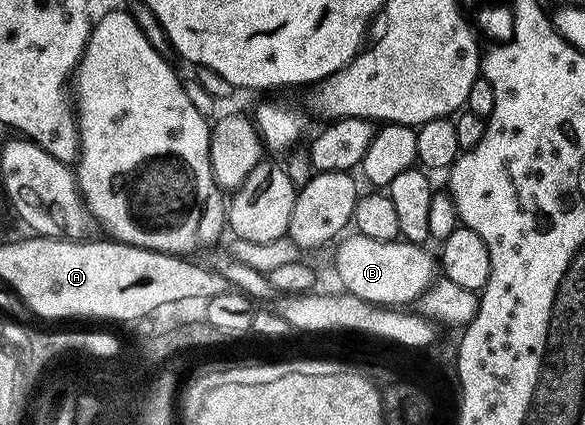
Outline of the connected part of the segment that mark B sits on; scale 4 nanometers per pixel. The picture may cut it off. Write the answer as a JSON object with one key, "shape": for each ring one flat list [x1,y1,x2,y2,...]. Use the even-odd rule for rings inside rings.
{"shape":[[359,232,349,236,342,236,336,242,337,254,333,257,344,292,382,307,405,307,408,301,416,302,429,292,434,284,433,276,438,276,439,265,425,245,415,245,404,239,376,241]]}

